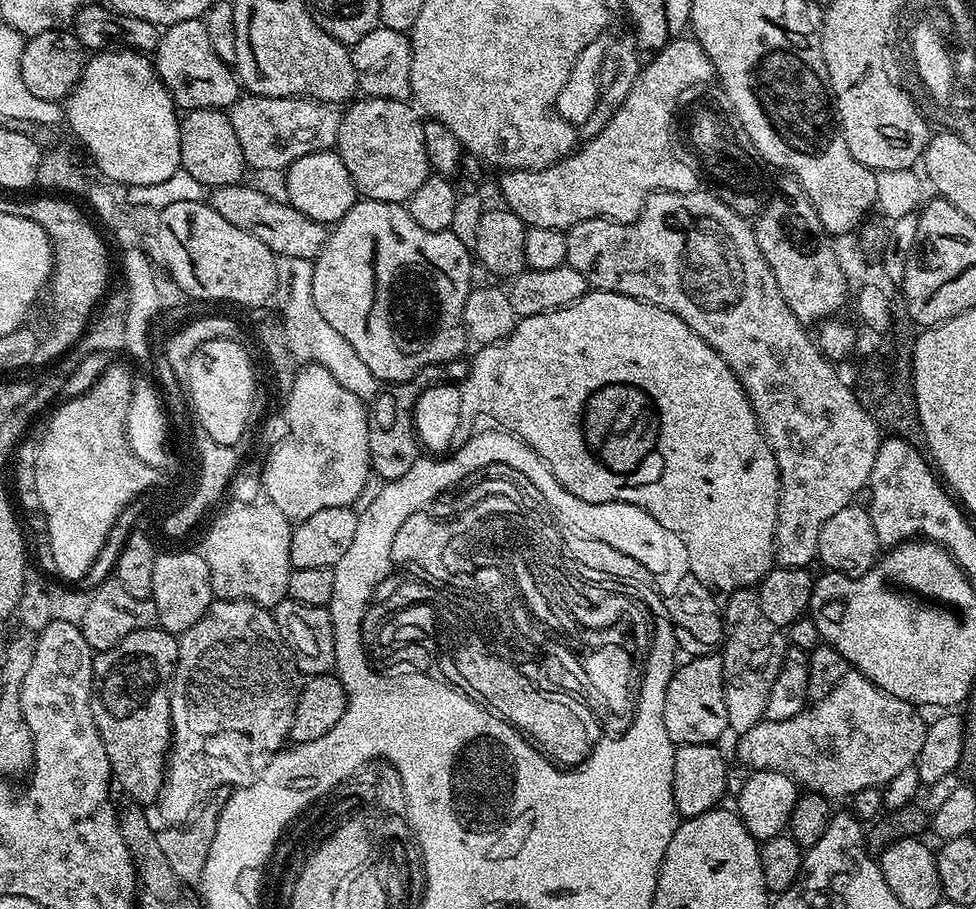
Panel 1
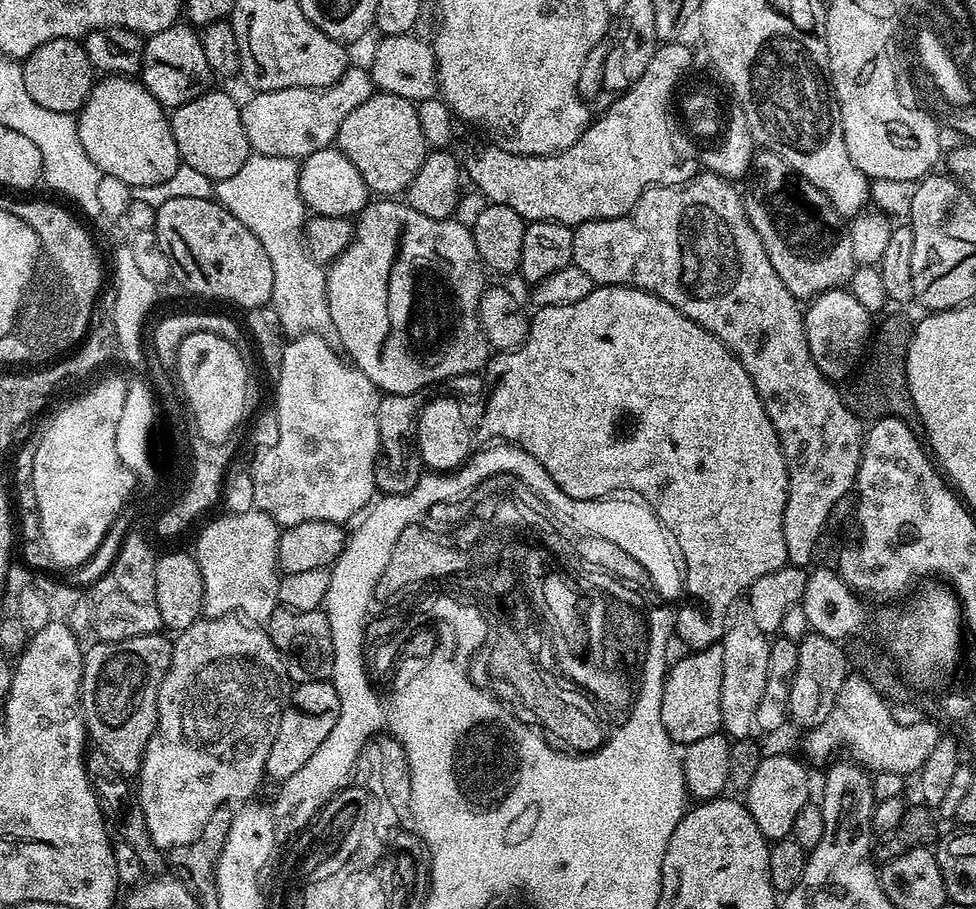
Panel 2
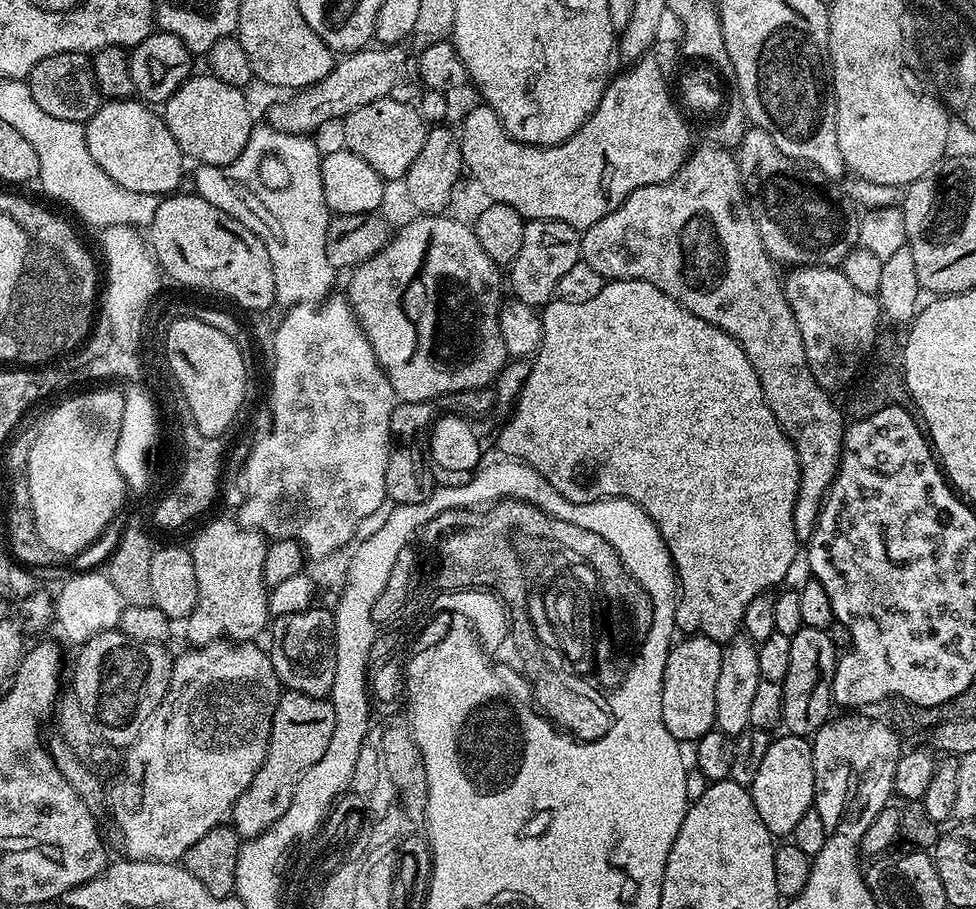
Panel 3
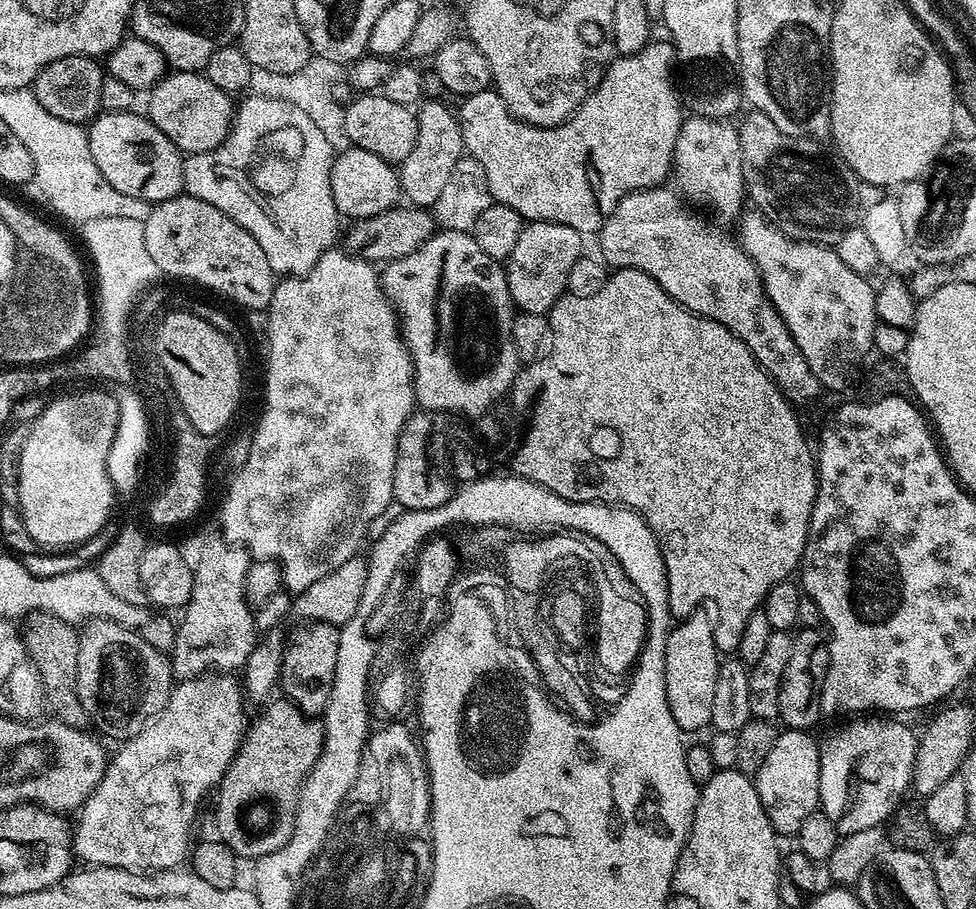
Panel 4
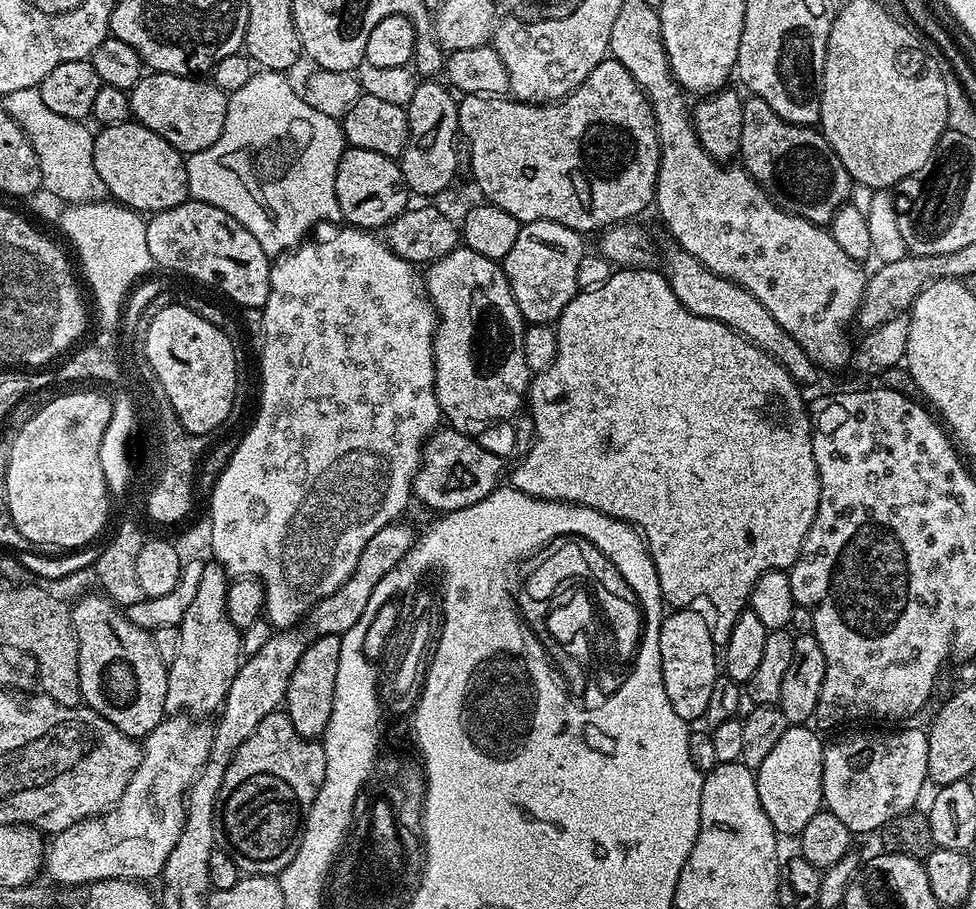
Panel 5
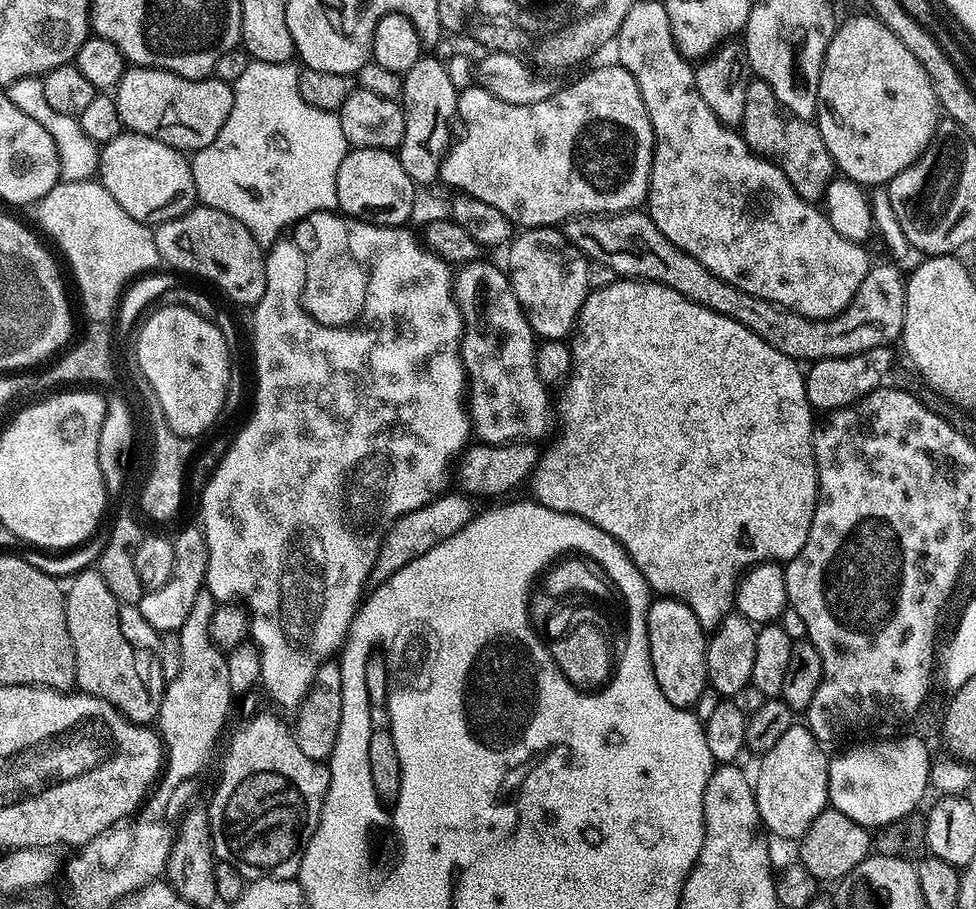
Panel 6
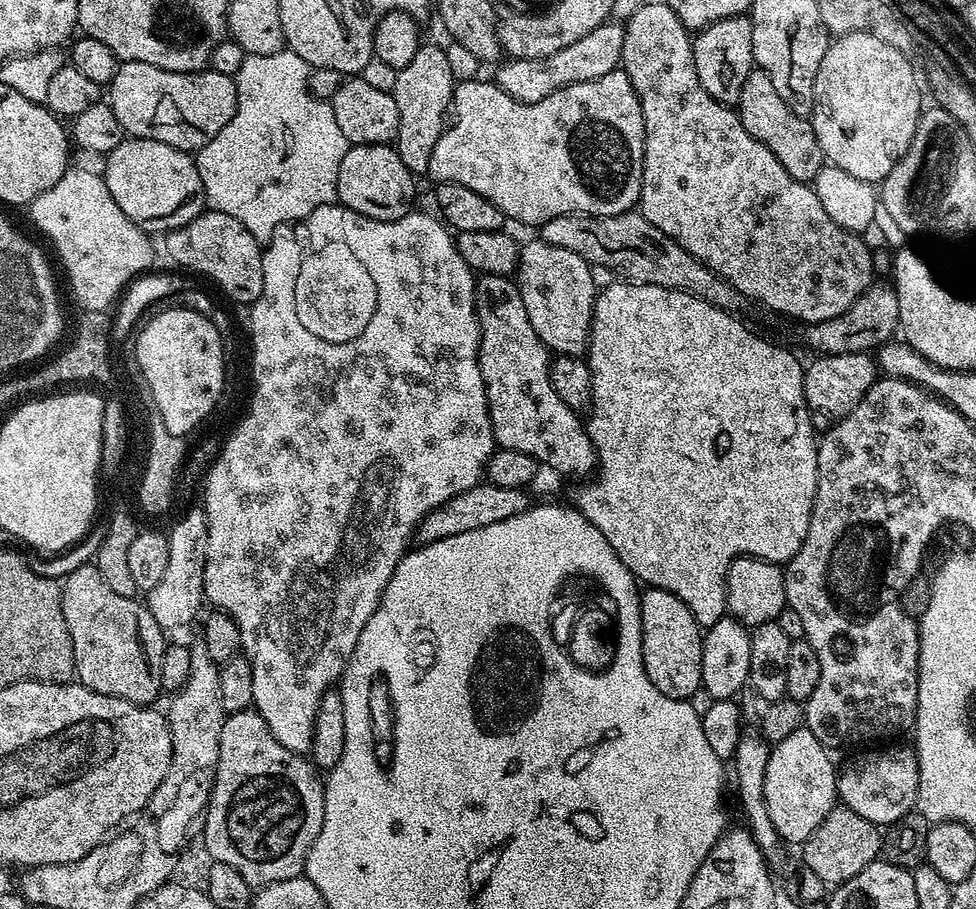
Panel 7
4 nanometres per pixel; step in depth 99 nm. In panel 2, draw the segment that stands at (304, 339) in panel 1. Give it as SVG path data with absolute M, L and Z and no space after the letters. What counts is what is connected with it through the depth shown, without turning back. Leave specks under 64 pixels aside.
M249 155L248 161L230 178L215 181L214 199L221 204L238 222L242 222L262 242L274 270L274 290L270 301L271 311L280 327L289 337L315 334L325 338L333 335L330 306L326 298L326 272L314 258L309 256L304 246L302 229L306 223L304 199L300 193L300 164L290 158L277 156Z

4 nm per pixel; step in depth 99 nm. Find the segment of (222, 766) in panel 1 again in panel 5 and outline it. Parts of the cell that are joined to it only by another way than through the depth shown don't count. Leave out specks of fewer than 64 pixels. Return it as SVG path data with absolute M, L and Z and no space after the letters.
M172 714L161 720L158 726L154 726L154 730L150 735L143 737L140 761L134 770L134 774L130 778L130 782L126 786L126 790L122 790L122 798L116 803L115 808L101 815L92 816L88 820L78 822L66 830L57 832L47 841L44 862L42 865L46 876L48 872L49 878L57 880L60 884L78 884L78 886L85 886L94 883L96 880L108 879L151 882L150 880L154 879L156 875L161 875L166 866L166 858L170 858L170 850L174 850L174 842L178 842L178 834L182 834L182 826L184 825L184 805L186 803L188 788L194 782L196 775L202 770L202 766L207 762L208 755L210 754L213 729L209 727L209 725L207 727L204 724L207 723L197 722L193 717L187 714Z

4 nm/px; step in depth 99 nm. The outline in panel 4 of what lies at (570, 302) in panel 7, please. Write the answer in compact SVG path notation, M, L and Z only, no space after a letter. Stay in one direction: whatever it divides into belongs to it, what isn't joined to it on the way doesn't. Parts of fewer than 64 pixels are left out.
M545 220L525 223L522 234L518 234L518 242L506 261L512 302L520 312L545 315L551 312L554 302L558 302L558 298L567 293L570 270L582 255L580 240L581 233L565 224Z

